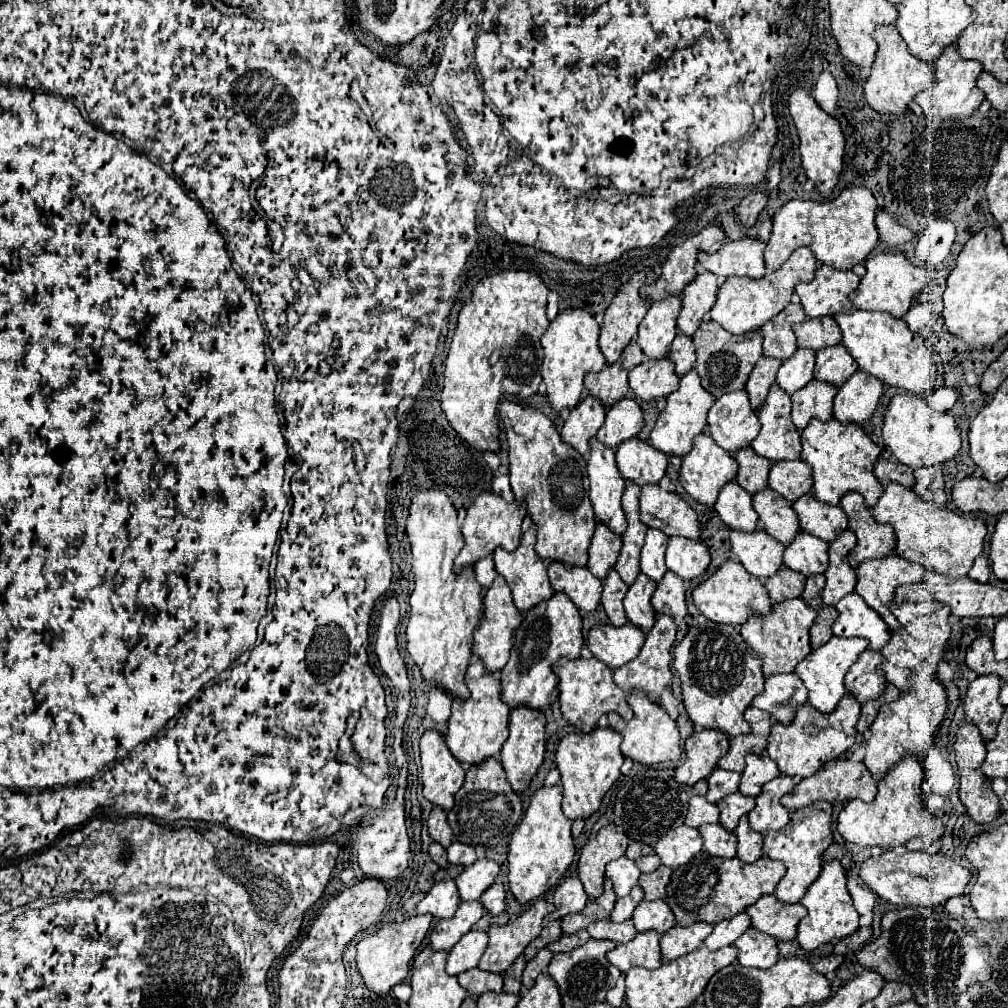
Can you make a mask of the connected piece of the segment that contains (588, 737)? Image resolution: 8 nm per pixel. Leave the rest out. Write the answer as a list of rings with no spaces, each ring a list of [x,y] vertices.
[[[601,727],[593,729],[591,733],[571,733],[559,743],[555,763],[561,773],[561,785],[563,785],[563,813],[571,821],[591,817],[599,809],[603,795],[621,777],[623,755],[619,745],[621,745],[619,733]]]

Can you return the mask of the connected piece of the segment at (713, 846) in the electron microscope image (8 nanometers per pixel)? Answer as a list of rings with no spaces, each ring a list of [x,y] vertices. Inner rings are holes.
[[[719,823],[703,825],[699,827],[699,833],[703,837],[703,849],[711,857],[735,857],[737,837],[733,833],[727,833]]]

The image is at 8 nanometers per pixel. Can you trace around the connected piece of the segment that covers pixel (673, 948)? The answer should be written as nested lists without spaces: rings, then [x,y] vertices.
[[[693,923],[689,927],[675,925],[671,931],[667,931],[661,937],[663,959],[673,961],[673,959],[683,957],[685,953],[699,949],[711,931],[713,931],[713,925],[709,923]]]

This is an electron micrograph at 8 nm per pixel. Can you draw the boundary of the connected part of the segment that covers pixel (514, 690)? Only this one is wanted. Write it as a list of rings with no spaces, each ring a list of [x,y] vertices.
[[[555,593],[549,601],[539,603],[531,611],[525,613],[521,621],[515,643],[511,647],[511,657],[501,671],[501,701],[507,703],[511,709],[529,707],[529,709],[545,709],[557,699],[557,683],[559,679],[551,671],[553,663],[561,657],[577,659],[583,647],[581,635],[581,615],[575,609],[575,603],[561,593]]]

